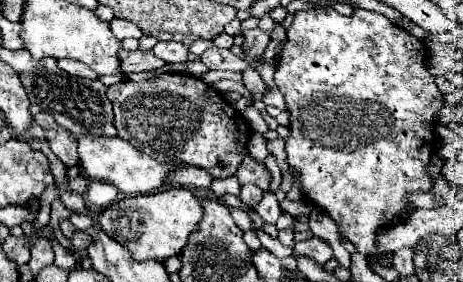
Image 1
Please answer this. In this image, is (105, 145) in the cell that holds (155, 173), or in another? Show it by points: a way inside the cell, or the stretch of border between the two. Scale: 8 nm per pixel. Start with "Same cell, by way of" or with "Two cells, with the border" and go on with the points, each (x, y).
Same cell, by way of (143, 168)

